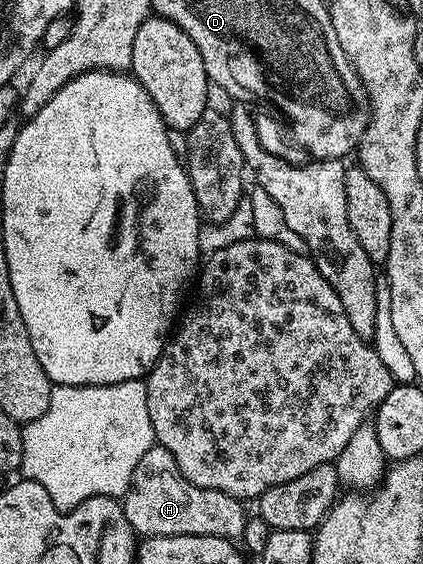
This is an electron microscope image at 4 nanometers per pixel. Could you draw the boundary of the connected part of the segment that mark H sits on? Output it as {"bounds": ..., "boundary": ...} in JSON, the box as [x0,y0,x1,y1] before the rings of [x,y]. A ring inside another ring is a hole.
{"bounds":[121,445,248,541],"boundary":[[[157,445],[150,447],[144,457],[140,457],[140,465],[132,473],[130,488],[121,500],[124,513],[128,517],[128,525],[132,525],[135,533],[142,537],[156,535],[211,535],[224,537],[234,541],[244,533],[248,512],[245,511],[243,500],[232,497],[228,493],[220,493],[216,489],[204,489],[200,485],[192,485],[184,473],[176,465],[172,453]]]}

